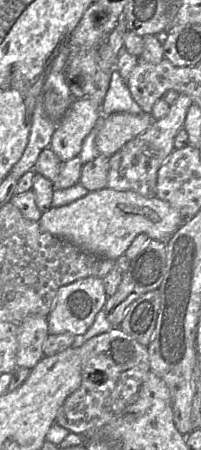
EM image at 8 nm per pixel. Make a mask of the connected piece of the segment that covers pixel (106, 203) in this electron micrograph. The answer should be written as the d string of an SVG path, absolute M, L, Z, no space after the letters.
M104 188L90 192L68 205L51 207L42 213L38 223L46 232L68 240L92 255L116 260L125 254L137 235L146 234L152 240L167 241L184 222L185 218L176 208L157 197L148 198L133 191Z

